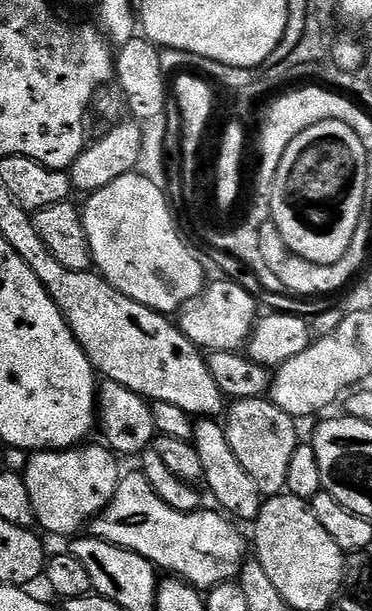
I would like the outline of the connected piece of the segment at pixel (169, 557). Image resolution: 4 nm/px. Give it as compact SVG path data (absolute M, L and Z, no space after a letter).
M135 469L128 475L126 472L120 478L117 493L113 493L113 501L109 501L109 505L105 505L102 513L91 520L89 531L96 539L104 539L106 543L124 547L145 557L150 563L154 563L160 572L167 571L163 573L170 573L172 576L183 579L192 587L210 589L222 583L238 580L239 571L245 562L249 547L248 544L247 547L243 544L243 535L234 526L238 527L226 514L215 509L212 511L206 511L206 509L178 511L165 505L165 501L157 497L153 485L149 485L142 470Z

